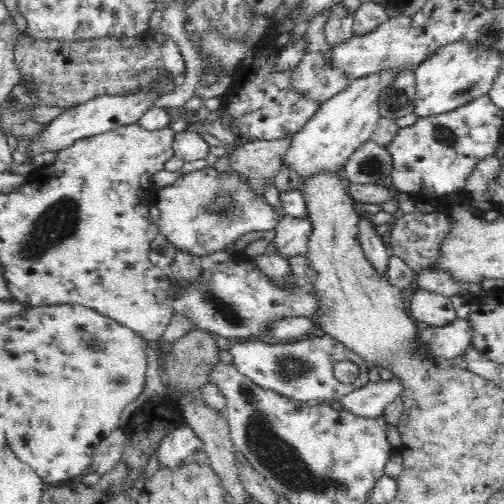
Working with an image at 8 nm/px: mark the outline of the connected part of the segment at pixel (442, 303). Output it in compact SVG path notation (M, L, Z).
M417 290L409 293L412 318L424 321L428 326L444 326L456 318L456 308L449 296Z

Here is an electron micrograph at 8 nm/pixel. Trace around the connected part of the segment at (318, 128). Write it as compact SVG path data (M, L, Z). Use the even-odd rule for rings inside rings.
M380 73L355 78L347 90L326 101L320 110L291 136L289 147L281 156L281 161L298 176L302 184L299 190L303 190L318 174L342 176L344 166L356 148L371 140L381 117L376 104L378 94L384 86L390 84L389 80L394 75L395 73Z

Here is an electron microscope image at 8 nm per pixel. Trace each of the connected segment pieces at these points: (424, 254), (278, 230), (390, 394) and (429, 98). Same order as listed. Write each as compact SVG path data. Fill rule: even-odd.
M414 210L400 214L390 228L392 252L415 271L428 269L449 226L450 219L446 219L442 210L433 213Z
M287 215L280 218L273 226L274 253L280 258L290 260L296 256L301 256L307 251L310 234L312 232L309 220L296 220Z
M393 377L388 381L370 382L368 386L342 397L339 402L342 410L370 418L384 415L388 404L398 401L400 394L400 383Z
M448 45L440 48L415 70L416 92L411 113L418 119L444 114L489 93L502 60L495 53L481 52L471 45Z

